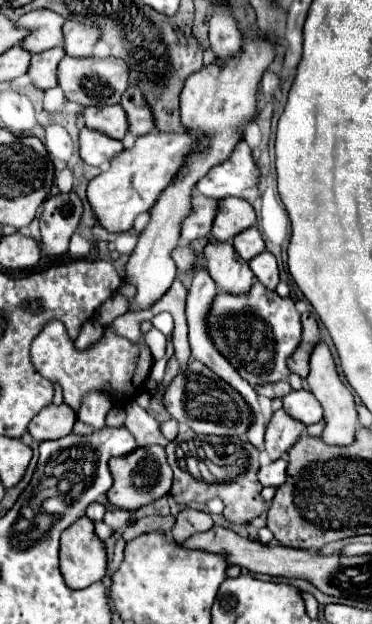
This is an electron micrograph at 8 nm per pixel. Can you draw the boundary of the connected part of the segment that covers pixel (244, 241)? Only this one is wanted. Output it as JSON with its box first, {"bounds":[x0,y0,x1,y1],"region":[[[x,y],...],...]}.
{"bounds":[234,227,266,261],"region":[[[250,227],[250,229],[242,231],[240,235],[236,235],[234,237],[234,247],[240,253],[240,257],[246,259],[246,261],[250,261],[252,257],[266,251],[266,243],[264,243],[264,239],[262,239],[262,235],[258,233],[256,227]]]}

